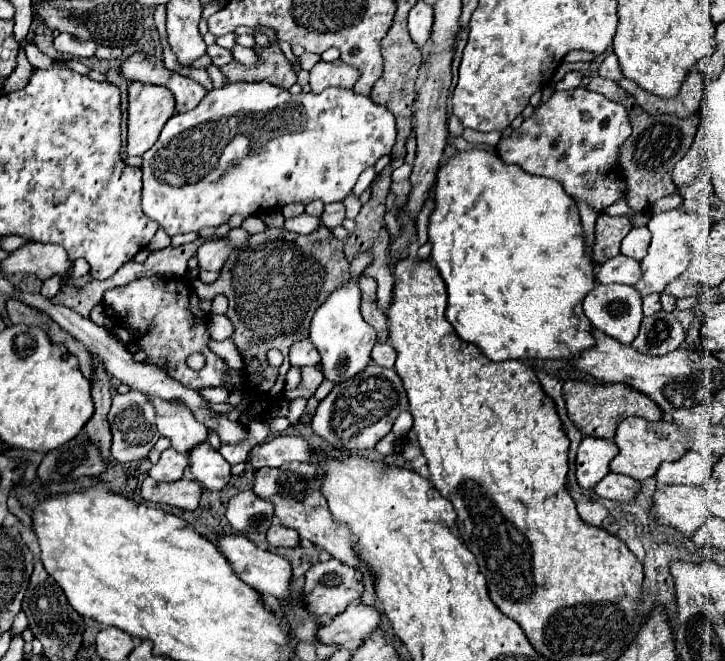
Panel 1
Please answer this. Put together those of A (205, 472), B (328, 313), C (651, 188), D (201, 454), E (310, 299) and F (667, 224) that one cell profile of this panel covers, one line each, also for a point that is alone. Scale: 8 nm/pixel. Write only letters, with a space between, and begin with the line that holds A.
A D
B
C
E
F

